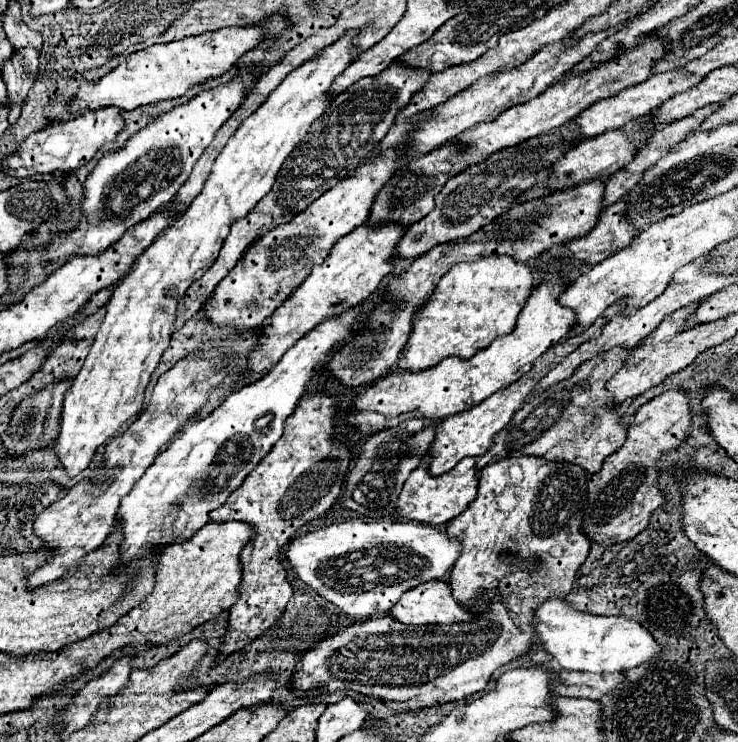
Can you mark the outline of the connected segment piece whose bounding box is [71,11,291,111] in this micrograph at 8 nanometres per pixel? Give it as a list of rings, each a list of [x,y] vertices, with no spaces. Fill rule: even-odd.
[[[279,11],[271,13],[255,25],[245,27],[223,27],[219,31],[207,31],[197,37],[179,39],[167,45],[153,45],[143,51],[129,55],[117,69],[107,73],[97,83],[83,83],[71,103],[71,111],[79,109],[99,109],[99,107],[119,107],[131,111],[139,105],[157,103],[163,99],[175,99],[187,93],[193,85],[201,85],[207,79],[221,77],[251,49],[259,47],[261,41],[283,35],[291,29],[291,19]]]

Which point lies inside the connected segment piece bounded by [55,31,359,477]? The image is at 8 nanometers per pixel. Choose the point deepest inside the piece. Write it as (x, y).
(108, 391)

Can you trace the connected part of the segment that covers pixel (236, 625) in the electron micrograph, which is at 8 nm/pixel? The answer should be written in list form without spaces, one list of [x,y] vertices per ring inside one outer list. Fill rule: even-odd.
[[[319,391],[303,395],[295,415],[291,415],[285,423],[283,439],[279,439],[273,451],[265,455],[263,463],[247,475],[239,491],[233,491],[221,507],[211,511],[211,521],[235,519],[257,527],[255,539],[251,539],[249,547],[241,551],[241,595],[231,607],[229,631],[225,635],[221,655],[243,649],[249,641],[275,625],[293,595],[293,587],[287,581],[287,571],[279,555],[297,535],[297,529],[317,517],[323,517],[341,495],[351,463],[351,451],[335,437],[335,409],[337,403],[333,395]]]

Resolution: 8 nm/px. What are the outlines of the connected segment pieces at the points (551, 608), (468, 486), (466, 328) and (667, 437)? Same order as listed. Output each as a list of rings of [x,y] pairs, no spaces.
[[[547,599],[533,619],[539,641],[567,671],[615,673],[639,667],[657,657],[665,647],[631,617],[599,617],[575,611],[563,599]]]
[[[473,457],[461,459],[451,471],[433,477],[429,473],[429,463],[423,461],[417,469],[411,471],[409,479],[403,485],[403,491],[397,499],[397,513],[419,523],[429,523],[429,525],[443,525],[457,517],[475,497],[477,497],[477,485],[479,485],[479,471],[475,467]]]
[[[485,257],[473,263],[459,263],[451,267],[451,271],[443,275],[433,295],[423,305],[399,367],[407,371],[421,371],[451,355],[463,359],[473,357],[495,337],[513,331],[517,317],[531,295],[531,289],[533,267],[515,259]]]
[[[683,389],[663,391],[635,413],[633,423],[627,429],[627,439],[623,447],[605,459],[599,473],[589,475],[589,505],[583,517],[583,531],[589,535],[589,539],[601,545],[613,545],[633,539],[649,525],[653,511],[665,503],[665,495],[661,493],[657,483],[657,463],[665,453],[683,445],[689,433],[691,405],[689,395]]]

